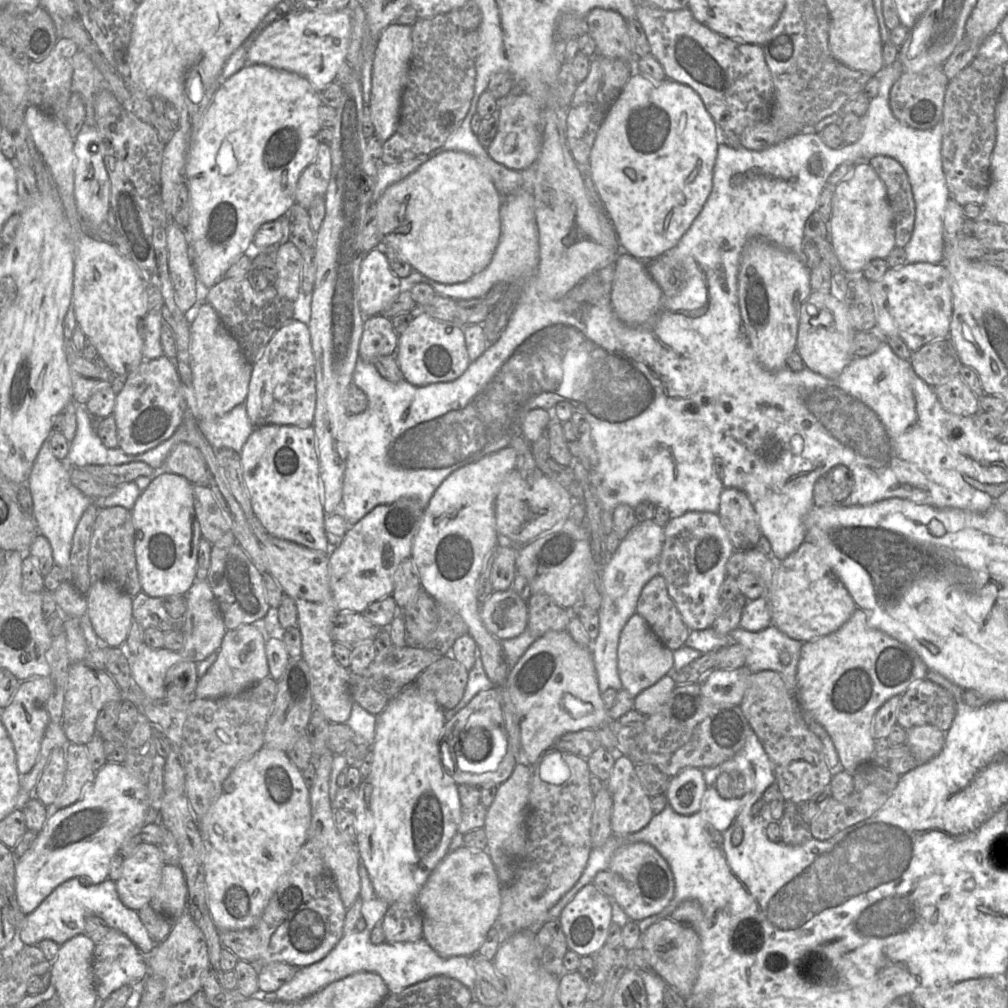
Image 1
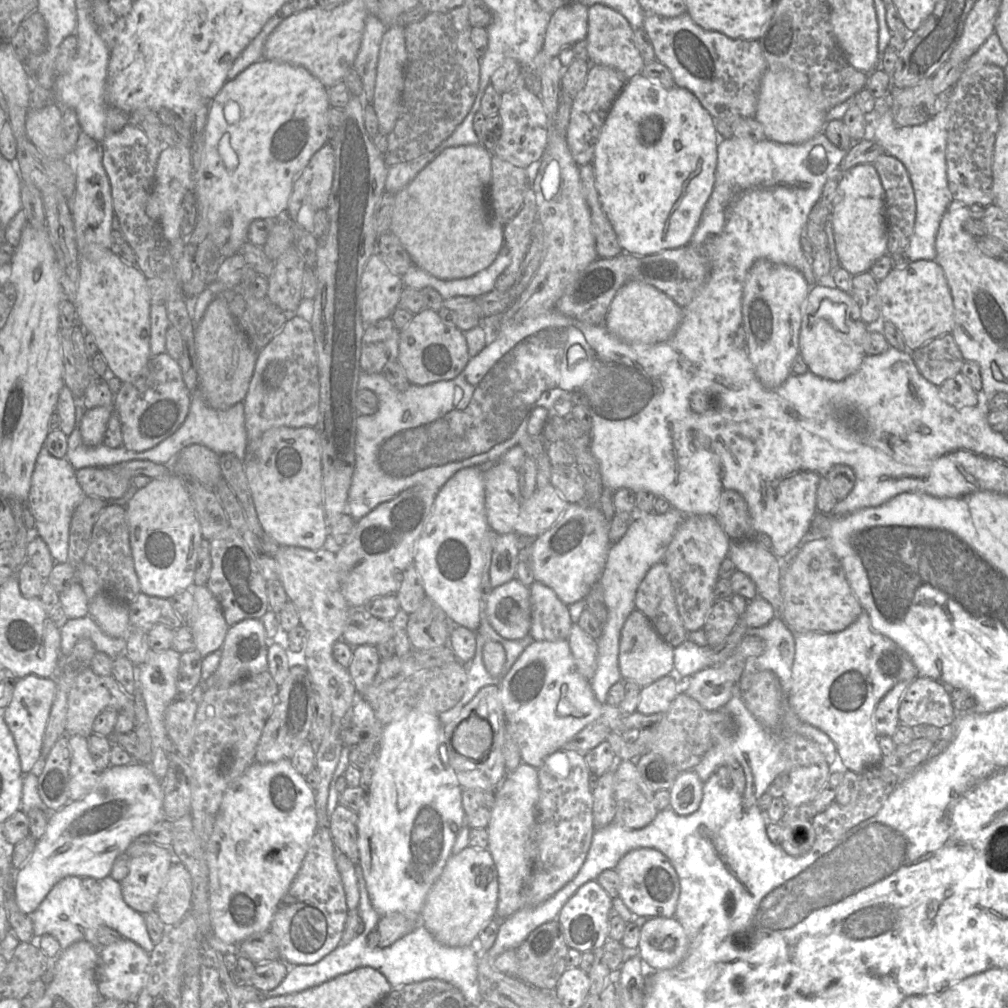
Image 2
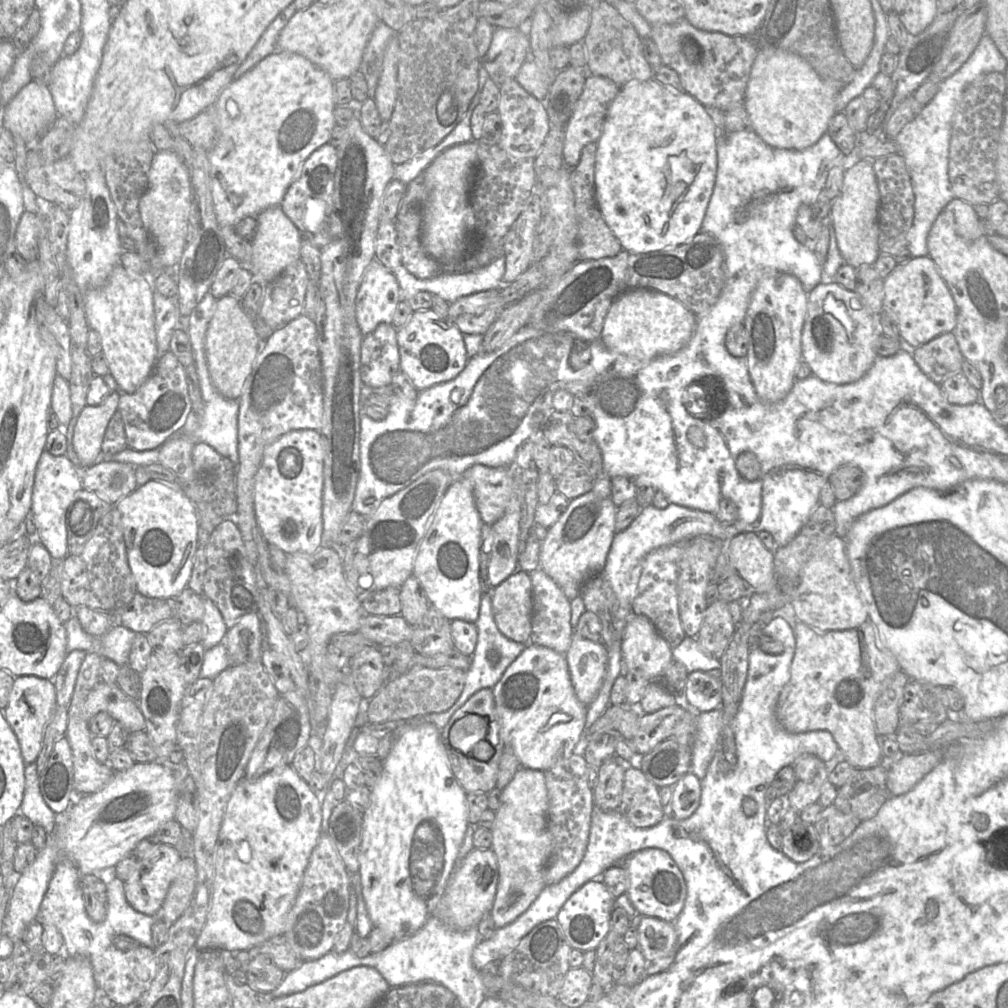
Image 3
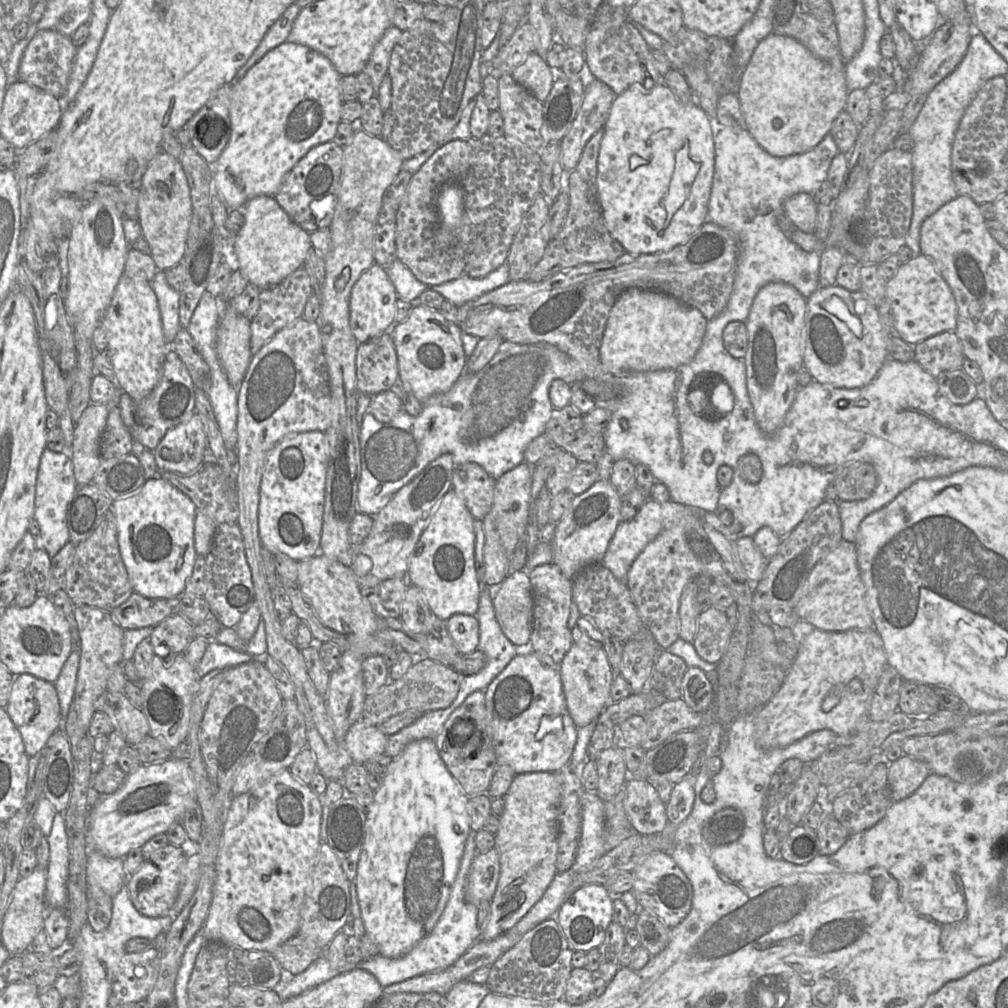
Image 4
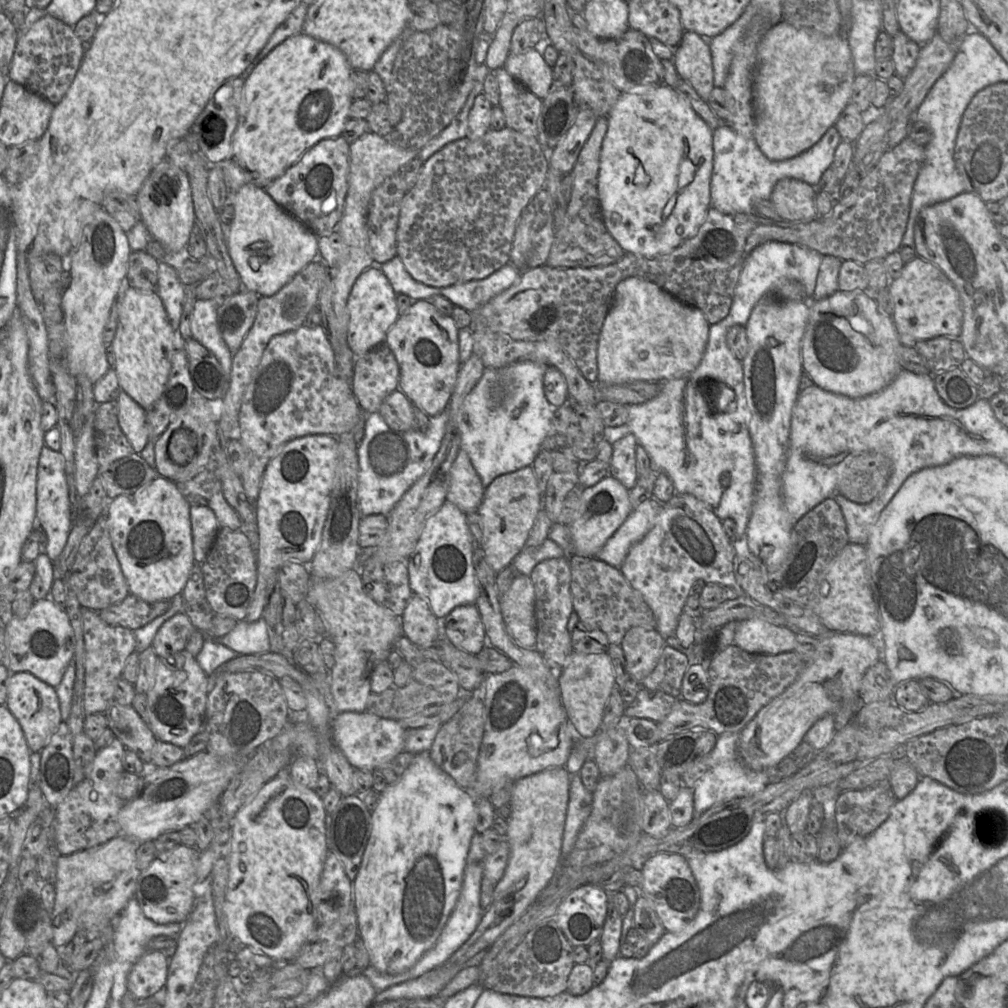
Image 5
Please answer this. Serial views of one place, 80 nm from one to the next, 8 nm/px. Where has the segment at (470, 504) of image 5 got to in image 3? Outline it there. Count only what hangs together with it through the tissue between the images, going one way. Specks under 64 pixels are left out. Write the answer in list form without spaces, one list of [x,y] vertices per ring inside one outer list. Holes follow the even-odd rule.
[[[471,466],[462,477],[472,484],[475,503],[485,524],[493,525],[504,514],[514,489],[514,467]]]

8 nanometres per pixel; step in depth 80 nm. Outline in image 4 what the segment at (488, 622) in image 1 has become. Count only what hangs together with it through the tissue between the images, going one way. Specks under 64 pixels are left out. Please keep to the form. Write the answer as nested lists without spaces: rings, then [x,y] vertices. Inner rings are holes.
[[[518,570],[494,589],[496,619],[504,635],[517,647],[517,654],[531,652],[532,591],[529,572]]]

